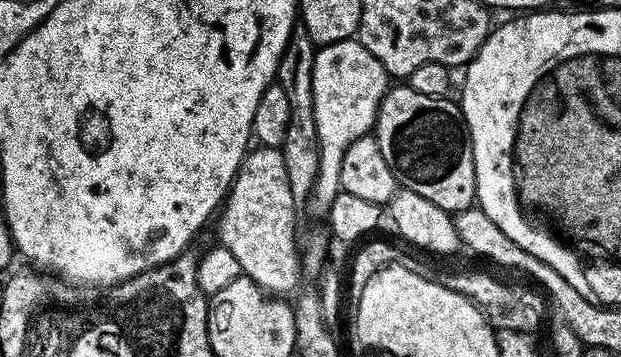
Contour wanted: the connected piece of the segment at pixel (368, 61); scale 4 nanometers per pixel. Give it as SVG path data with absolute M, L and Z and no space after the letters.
M357 39L324 45L315 52L312 99L316 107L316 135L320 139L320 171L309 201L316 212L327 214L336 195L342 192L340 167L344 151L373 130L378 108L391 85L392 78L380 59Z

